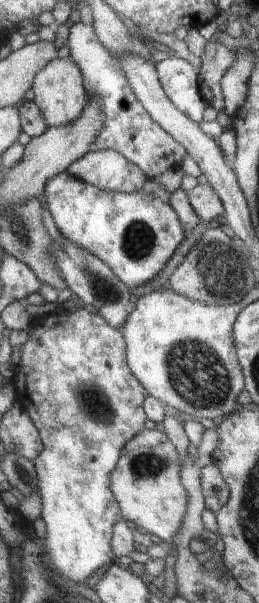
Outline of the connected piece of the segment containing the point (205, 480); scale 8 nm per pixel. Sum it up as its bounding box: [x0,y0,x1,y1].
[200,464,230,514]

